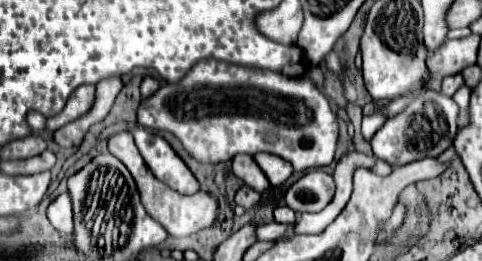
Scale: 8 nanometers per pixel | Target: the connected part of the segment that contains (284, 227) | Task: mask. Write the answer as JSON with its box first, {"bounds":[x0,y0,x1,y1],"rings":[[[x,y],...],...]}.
{"bounds":[256,222,294,240],"rings":[[[272,222],[272,224],[258,226],[256,234],[258,234],[258,240],[280,240],[292,228],[294,228],[294,224],[278,224],[278,222]]]}

